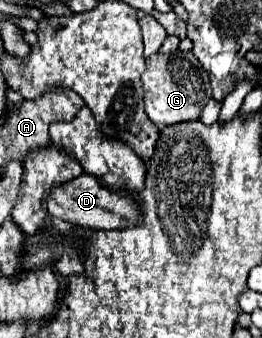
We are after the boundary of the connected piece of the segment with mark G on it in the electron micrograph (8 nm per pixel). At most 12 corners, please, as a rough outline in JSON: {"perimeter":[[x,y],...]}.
{"perimeter":[[191,51],[153,53],[141,73],[159,127],[197,119],[211,99]]}

